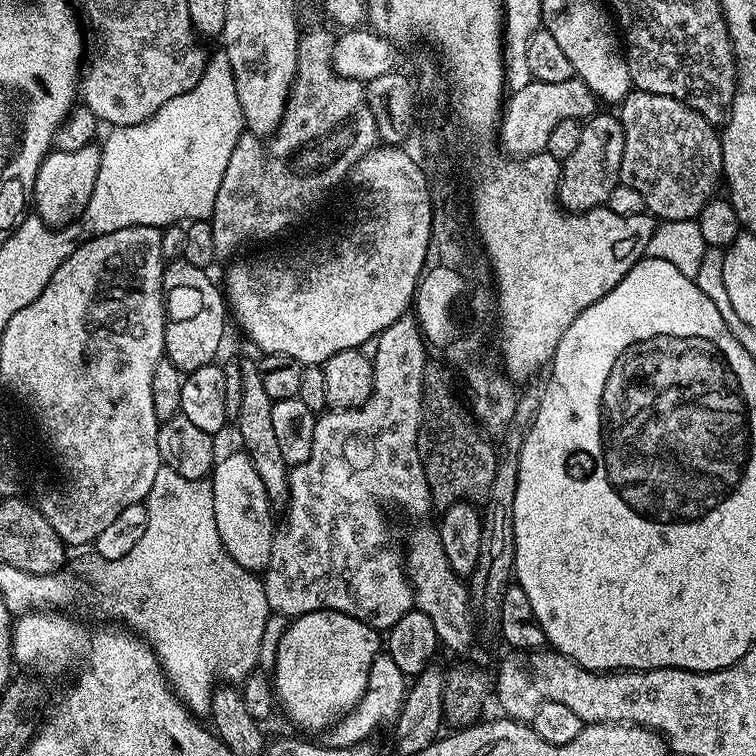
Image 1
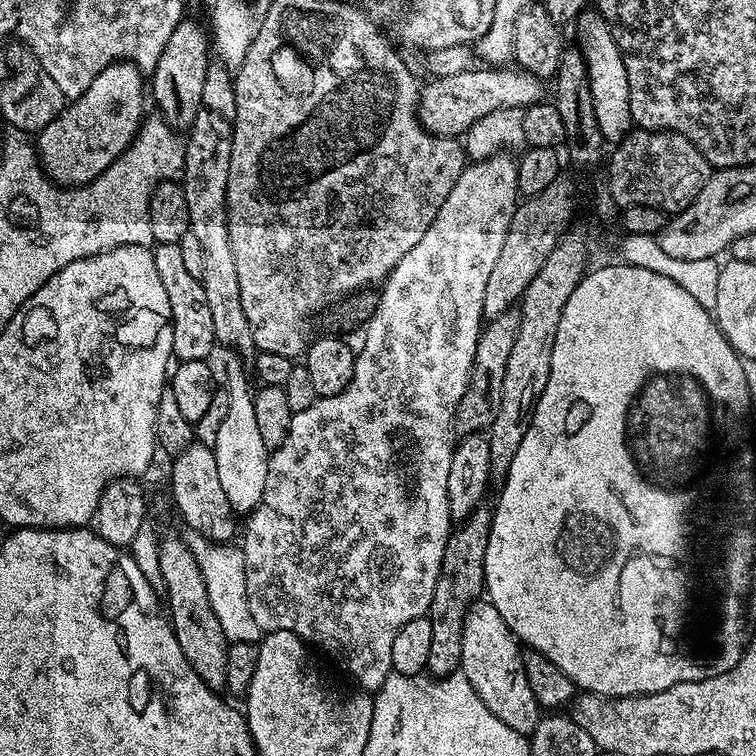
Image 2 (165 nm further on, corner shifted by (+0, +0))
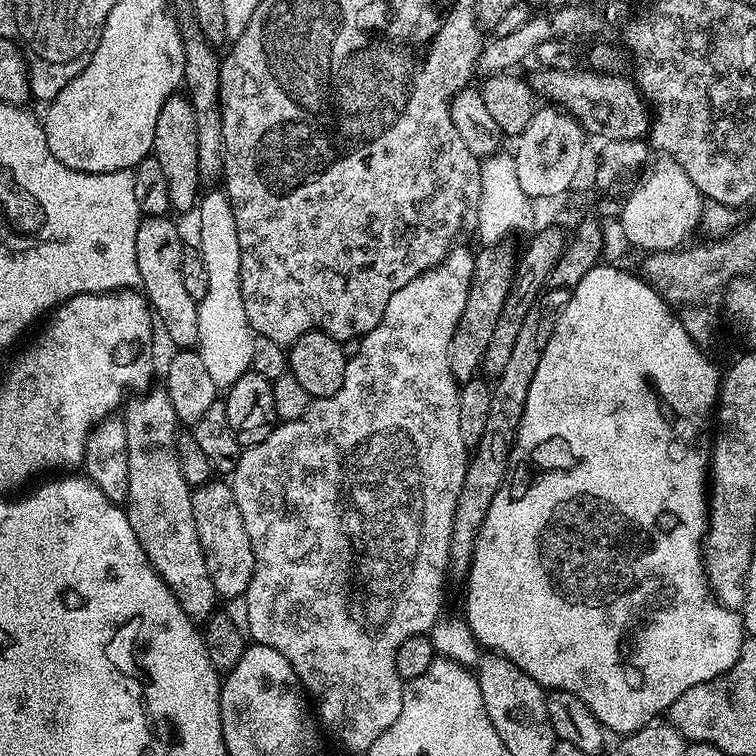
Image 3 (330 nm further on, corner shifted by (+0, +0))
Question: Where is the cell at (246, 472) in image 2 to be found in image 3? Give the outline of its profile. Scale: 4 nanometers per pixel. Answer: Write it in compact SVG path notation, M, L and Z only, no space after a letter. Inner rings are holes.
M223 190L217 192L205 191L198 201L200 212L200 244L198 251L202 263L206 265L206 274L210 274L206 281L206 298L198 301L198 342L196 348L200 353L206 371L215 382L217 389L227 390L242 374L250 371L252 363L250 354L254 354L254 333L250 322L246 318L246 306L242 306L242 290L240 289L240 247L238 246L238 226L234 222L234 210L228 201L228 194Z

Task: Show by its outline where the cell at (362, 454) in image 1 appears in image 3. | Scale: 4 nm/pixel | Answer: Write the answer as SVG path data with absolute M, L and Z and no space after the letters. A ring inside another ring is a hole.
M453 247L442 263L435 264L414 278L414 282L406 282L406 286L402 286L402 290L390 298L386 314L382 314L378 326L359 337L358 350L346 366L346 378L333 396L313 399L300 420L277 423L266 442L258 442L253 448L241 451L236 469L230 473L234 502L238 502L238 510L242 510L242 522L246 522L246 534L250 534L250 546L254 546L256 559L256 573L250 578L248 591L242 597L248 615L247 635L255 643L274 646L274 650L286 654L286 662L290 662L298 674L305 693L313 701L317 700L314 708L319 723L332 731L333 738L342 747L360 754L367 753L368 748L378 742L381 734L390 730L402 711L404 684L396 672L398 646L402 646L402 642L411 636L431 633L436 621L442 616L440 599L444 596L444 576L449 575L448 551L454 506L464 485L470 455L469 449L462 442L462 430L458 426L460 384L454 378L448 361L450 338L454 338L462 310L466 310L466 294L470 292L476 265L475 255L460 247Z

